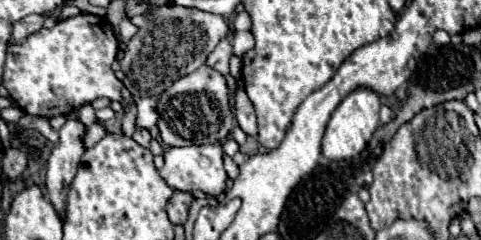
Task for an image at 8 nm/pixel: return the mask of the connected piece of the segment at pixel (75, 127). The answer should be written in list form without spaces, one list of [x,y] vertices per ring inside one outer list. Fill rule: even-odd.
[[[66,119],[64,127],[60,129],[60,141],[48,159],[46,187],[50,203],[56,207],[60,217],[66,209],[66,193],[70,189],[70,181],[74,179],[80,157],[86,151],[84,135],[86,127],[80,123],[80,119]]]

